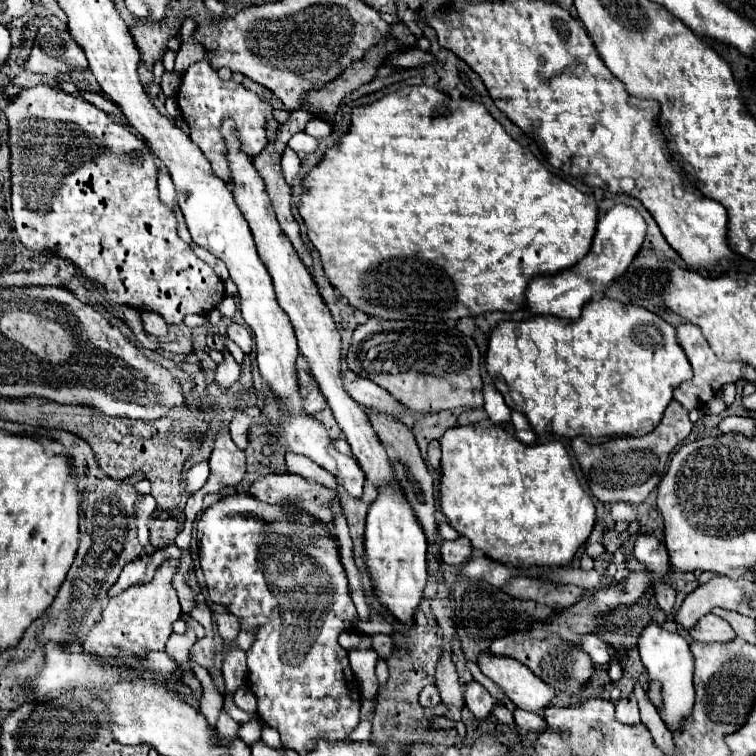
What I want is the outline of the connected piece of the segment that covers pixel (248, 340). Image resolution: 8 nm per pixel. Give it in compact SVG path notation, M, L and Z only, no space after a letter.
M231 323L229 327L227 327L227 337L231 339L231 341L235 341L241 349L243 349L243 353L251 353L251 349L253 349L253 337L251 337L251 333L249 333L249 329L245 327L245 325L239 325L239 323Z

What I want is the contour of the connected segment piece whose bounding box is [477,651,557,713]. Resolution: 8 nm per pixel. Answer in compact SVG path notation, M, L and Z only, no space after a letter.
M485 651L479 655L477 663L481 671L493 679L519 709L539 713L557 697L553 687L549 687L529 667L515 659L495 657Z

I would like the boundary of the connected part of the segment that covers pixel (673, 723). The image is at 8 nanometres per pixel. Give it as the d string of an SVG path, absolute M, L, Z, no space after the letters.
M651 623L643 629L637 647L639 647L641 661L647 669L649 683L661 685L663 703L659 707L659 715L663 723L669 727L669 731L677 733L681 731L683 721L691 717L693 703L695 703L695 687L693 687L695 667L693 667L693 655L689 651L689 643L679 633L667 633L657 623Z

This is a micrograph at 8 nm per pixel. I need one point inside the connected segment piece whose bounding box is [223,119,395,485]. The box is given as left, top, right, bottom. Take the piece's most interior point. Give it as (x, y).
(319, 343)

